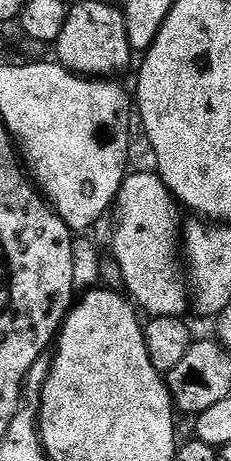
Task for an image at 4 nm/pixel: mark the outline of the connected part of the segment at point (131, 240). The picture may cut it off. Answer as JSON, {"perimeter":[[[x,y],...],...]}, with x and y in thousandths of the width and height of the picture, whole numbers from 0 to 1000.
{"perimeter":[[[671,369],[541,377],[494,443],[502,486],[485,492],[485,553],[537,612],[532,629],[628,685],[662,692],[810,685],[814,631],[797,625],[779,562],[762,555],[758,453],[727,406]]]}

